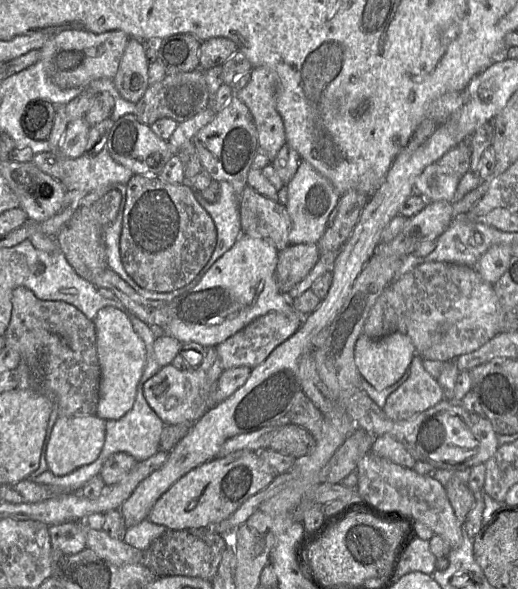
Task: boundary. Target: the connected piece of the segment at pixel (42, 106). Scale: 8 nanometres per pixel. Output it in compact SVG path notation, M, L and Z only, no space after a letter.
M43 99L29 102L21 116L24 133L31 139L47 140L54 125L56 106Z

